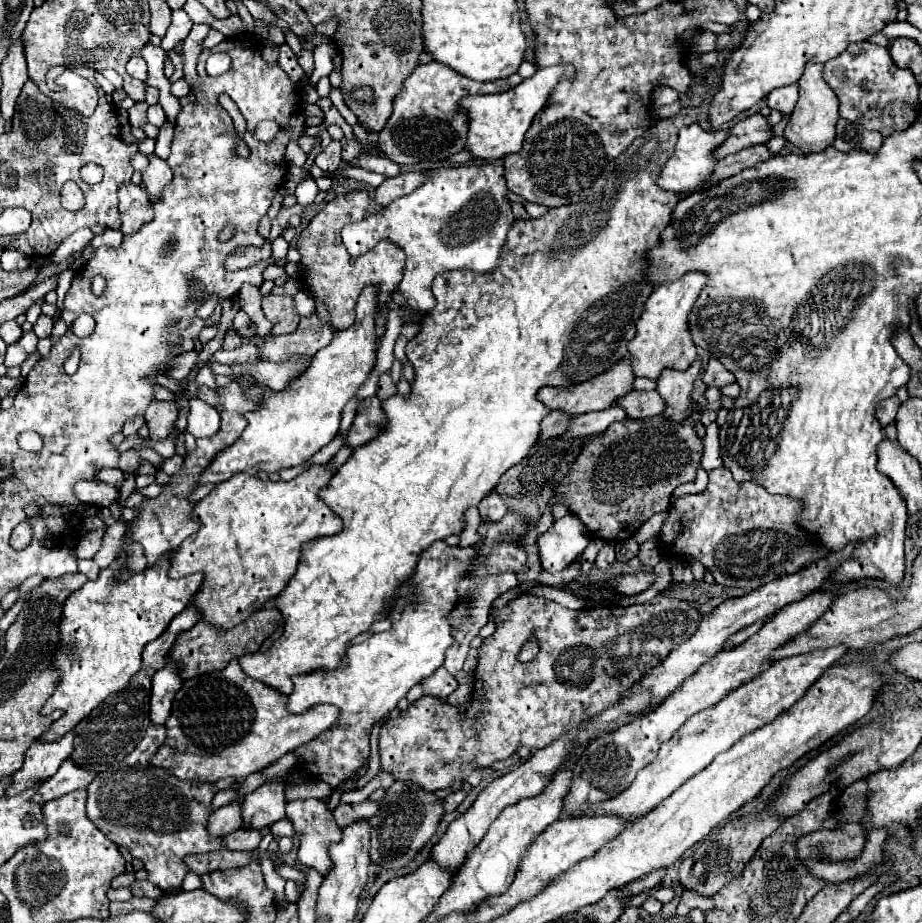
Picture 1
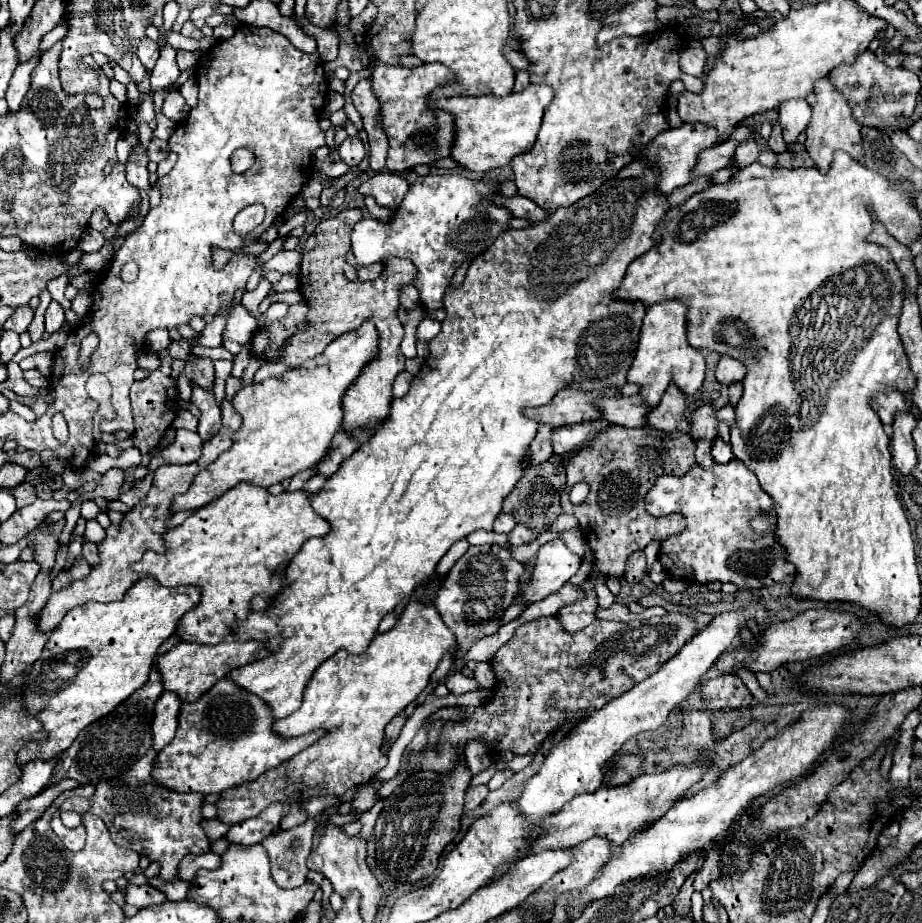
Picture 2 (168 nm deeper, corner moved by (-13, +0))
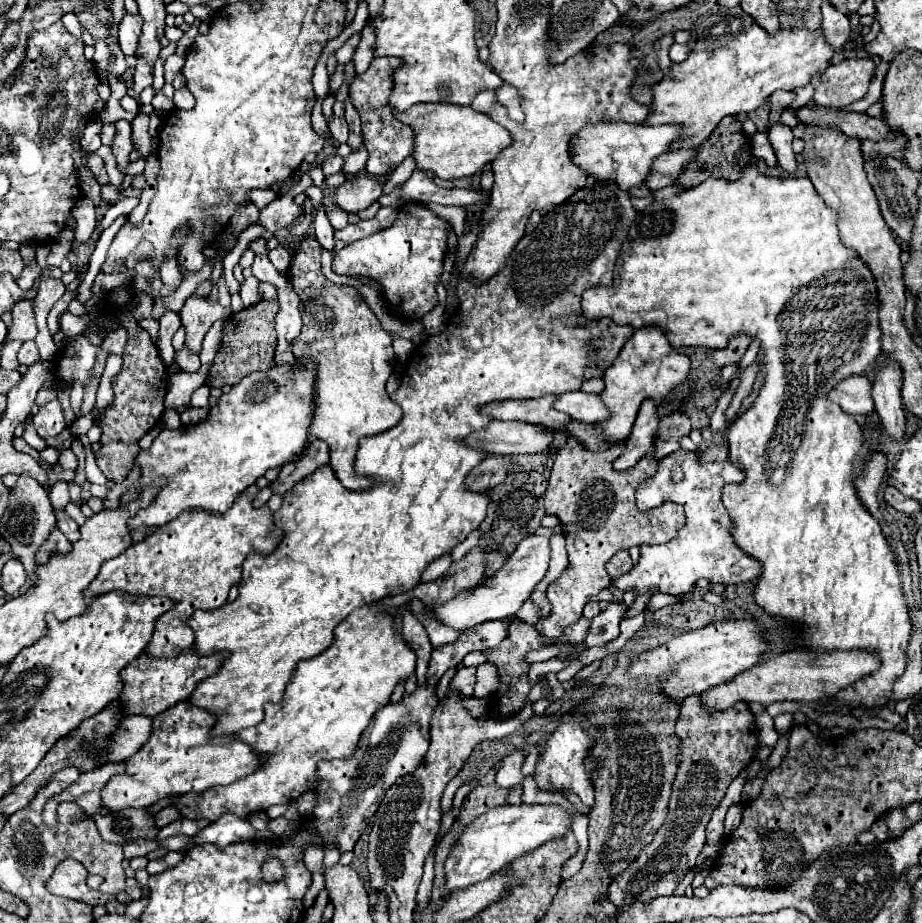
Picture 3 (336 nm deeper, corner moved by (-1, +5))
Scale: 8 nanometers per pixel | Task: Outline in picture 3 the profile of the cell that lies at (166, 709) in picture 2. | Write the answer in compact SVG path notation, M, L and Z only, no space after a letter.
M128 715L120 721L116 739L108 749L108 761L124 761L132 757L152 735L152 717L146 715Z

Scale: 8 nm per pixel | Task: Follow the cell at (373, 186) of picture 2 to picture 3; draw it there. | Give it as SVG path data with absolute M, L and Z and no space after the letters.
M364 173L340 185L336 189L334 203L348 213L358 213L360 209L366 209L374 201L378 201L380 195L382 195L382 183L370 173Z

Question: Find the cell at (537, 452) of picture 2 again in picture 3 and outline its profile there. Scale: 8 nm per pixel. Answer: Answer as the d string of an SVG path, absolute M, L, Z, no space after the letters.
M488 455L476 469L466 477L466 487L472 491L486 491L500 485L506 479L508 469L512 467L510 455Z

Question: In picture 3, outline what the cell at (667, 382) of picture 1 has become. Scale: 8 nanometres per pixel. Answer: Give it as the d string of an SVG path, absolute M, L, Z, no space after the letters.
M644 401L640 405L638 417L636 417L634 427L632 427L632 433L630 433L630 437L626 441L626 451L624 451L624 455L620 455L614 461L614 469L628 469L628 467L636 465L646 453L654 451L660 419L662 417L658 413L656 403Z

